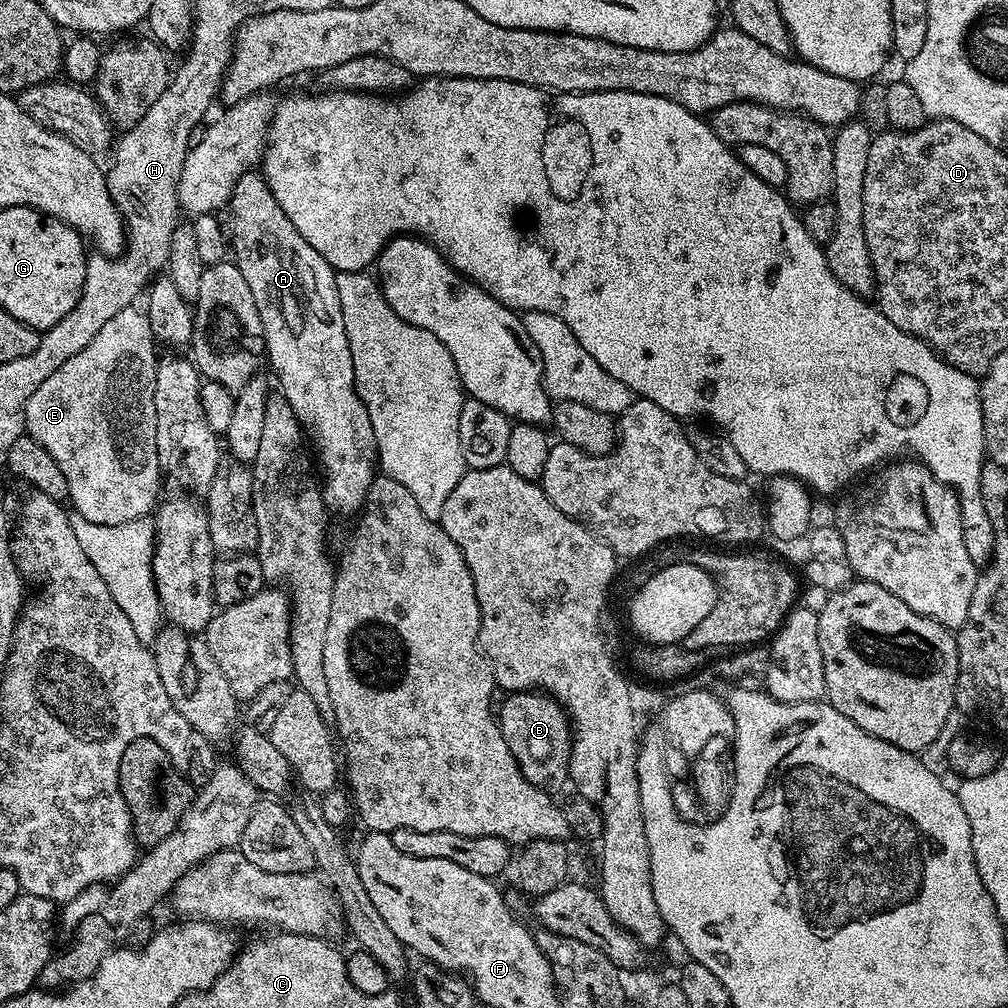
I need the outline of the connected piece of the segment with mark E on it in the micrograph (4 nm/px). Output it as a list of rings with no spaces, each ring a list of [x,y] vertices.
[[[139,307],[114,314],[90,346],[62,362],[26,402],[27,435],[46,446],[66,474],[67,499],[82,518],[118,526],[149,515],[161,499],[160,455],[154,418],[157,341]]]

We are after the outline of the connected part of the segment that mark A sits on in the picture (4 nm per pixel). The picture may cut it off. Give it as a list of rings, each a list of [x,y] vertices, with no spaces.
[[[249,170],[240,175],[240,180],[232,192],[230,207],[234,216],[234,236],[230,241],[230,252],[238,270],[242,270],[242,278],[246,278],[246,286],[250,286],[250,294],[254,294],[254,306],[258,306],[258,318],[262,322],[262,330],[264,331],[266,360],[267,363],[272,363],[273,373],[271,372],[271,375],[274,380],[274,375],[276,375],[276,380],[280,383],[279,391],[290,402],[290,407],[297,416],[301,428],[304,429],[305,437],[310,443],[320,475],[325,507],[342,514],[357,513],[363,507],[369,484],[376,475],[376,439],[374,438],[373,426],[370,424],[370,414],[366,410],[362,398],[356,393],[354,362],[350,354],[350,342],[346,338],[346,326],[342,322],[342,306],[338,302],[338,290],[336,289],[336,272],[326,262],[326,258],[322,258],[322,254],[318,254],[318,250],[314,250],[314,246],[310,246],[310,242],[306,242],[306,238],[302,238],[302,234],[298,234],[298,230],[294,230],[294,222],[290,222],[290,218],[286,218],[282,206],[278,206],[274,194],[270,190],[268,181],[259,171]]]

